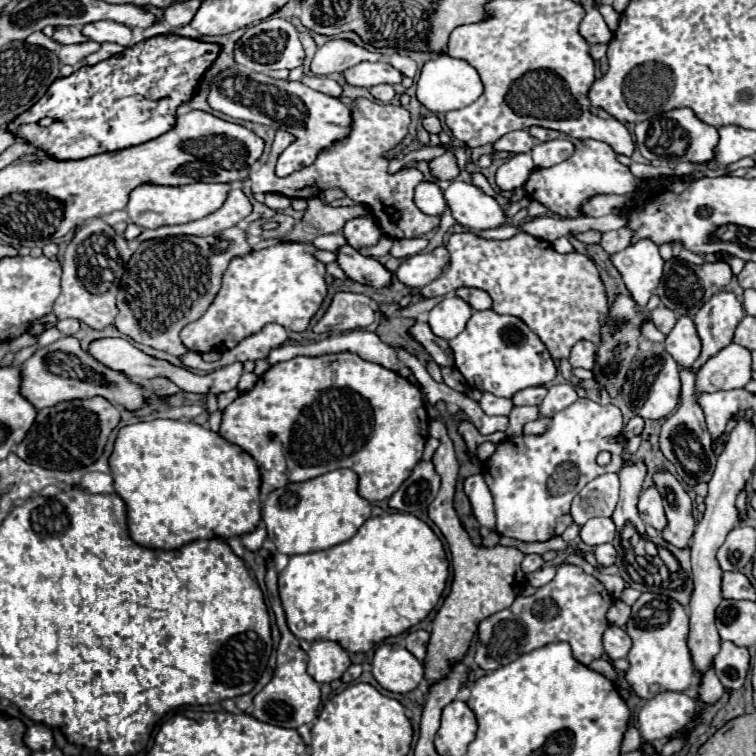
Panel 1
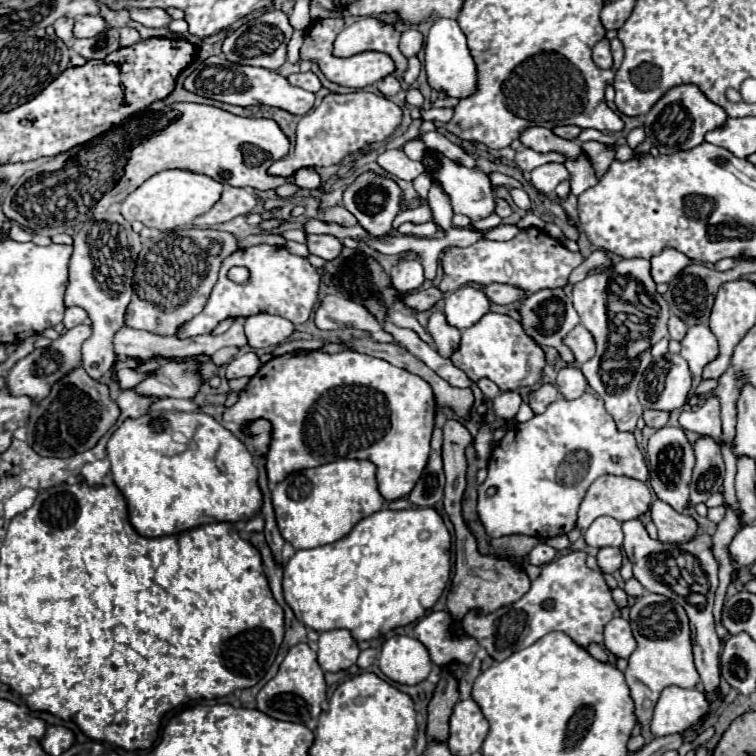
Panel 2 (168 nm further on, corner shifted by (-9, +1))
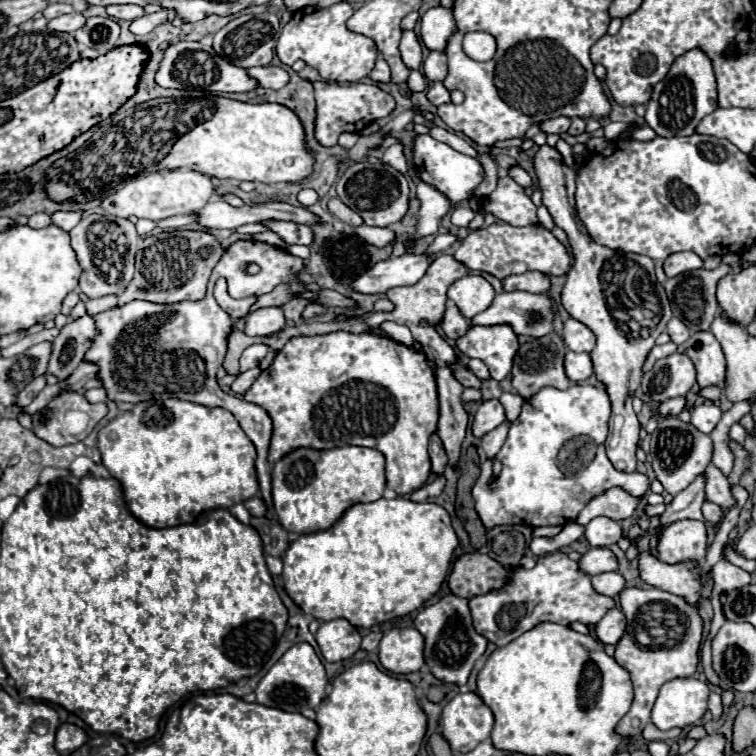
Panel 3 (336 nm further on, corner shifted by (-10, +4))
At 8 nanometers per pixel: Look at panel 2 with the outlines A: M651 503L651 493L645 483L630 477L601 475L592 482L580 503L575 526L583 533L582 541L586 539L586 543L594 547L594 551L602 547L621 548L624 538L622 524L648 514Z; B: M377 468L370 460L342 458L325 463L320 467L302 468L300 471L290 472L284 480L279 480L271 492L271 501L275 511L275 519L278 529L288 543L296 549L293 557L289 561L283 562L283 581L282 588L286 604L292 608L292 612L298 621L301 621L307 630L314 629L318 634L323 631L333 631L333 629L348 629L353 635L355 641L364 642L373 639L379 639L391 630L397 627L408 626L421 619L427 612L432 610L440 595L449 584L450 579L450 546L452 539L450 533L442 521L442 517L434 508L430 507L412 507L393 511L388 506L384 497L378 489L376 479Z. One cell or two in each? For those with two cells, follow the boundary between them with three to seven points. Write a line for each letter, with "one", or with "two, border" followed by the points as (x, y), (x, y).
A: two, border (621, 524), (615, 518), (600, 515), (582, 532)
B: two, border (386, 506), (367, 514), (344, 535), (332, 542), (296, 550)

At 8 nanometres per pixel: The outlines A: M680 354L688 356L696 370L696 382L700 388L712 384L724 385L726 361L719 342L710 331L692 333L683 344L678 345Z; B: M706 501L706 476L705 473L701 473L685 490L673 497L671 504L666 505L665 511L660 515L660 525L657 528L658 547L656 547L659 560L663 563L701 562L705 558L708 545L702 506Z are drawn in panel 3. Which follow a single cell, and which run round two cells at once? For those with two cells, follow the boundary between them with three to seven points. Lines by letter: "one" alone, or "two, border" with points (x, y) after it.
A: one
B: two, border (703, 519), (683, 518), (659, 525)

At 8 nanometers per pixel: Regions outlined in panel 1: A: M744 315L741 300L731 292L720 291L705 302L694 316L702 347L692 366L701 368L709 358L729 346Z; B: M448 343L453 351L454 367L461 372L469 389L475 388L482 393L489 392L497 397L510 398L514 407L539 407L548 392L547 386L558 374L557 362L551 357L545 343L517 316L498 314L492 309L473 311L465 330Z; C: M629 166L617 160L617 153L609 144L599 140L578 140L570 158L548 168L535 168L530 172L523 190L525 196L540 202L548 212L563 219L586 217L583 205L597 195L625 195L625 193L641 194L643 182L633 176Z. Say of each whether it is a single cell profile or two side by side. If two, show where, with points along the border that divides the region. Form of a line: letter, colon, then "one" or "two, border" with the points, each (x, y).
A: one
B: two, border (546, 386), (533, 385), (525, 387), (517, 391), (511, 398)
C: one

